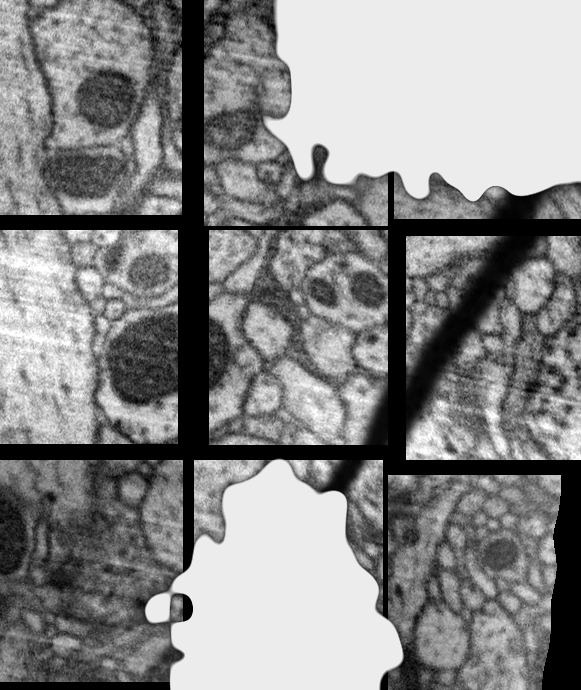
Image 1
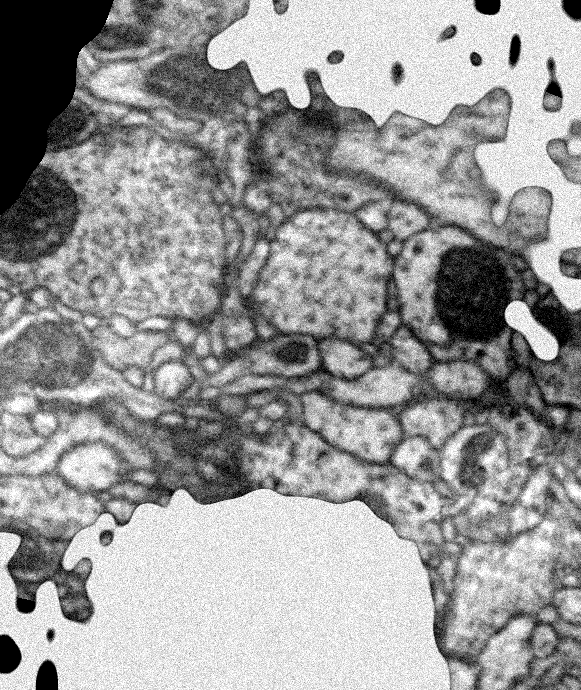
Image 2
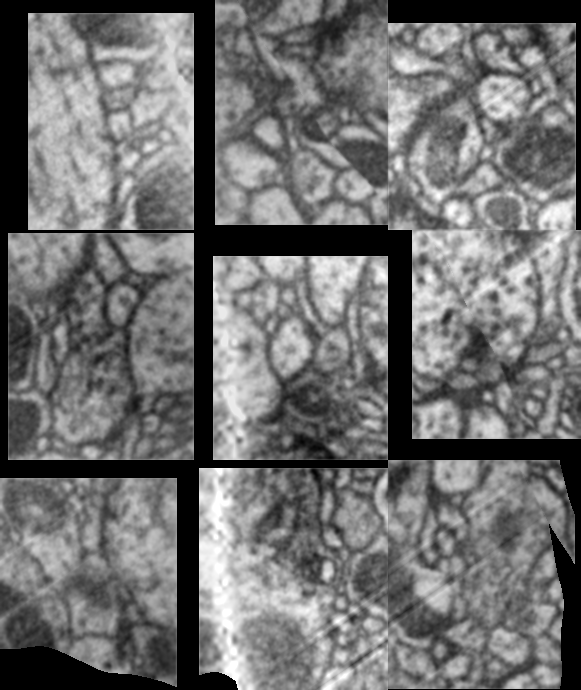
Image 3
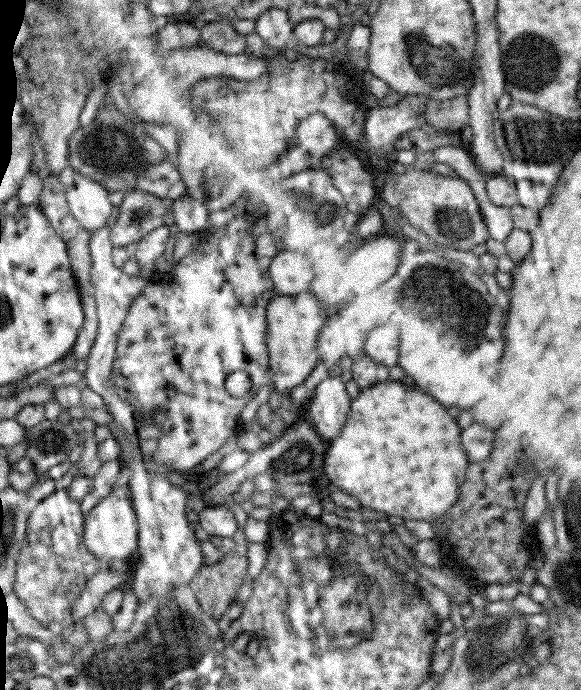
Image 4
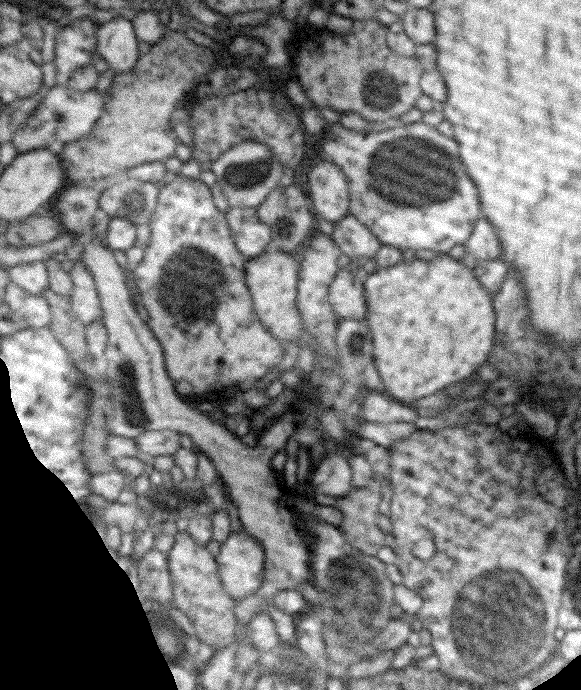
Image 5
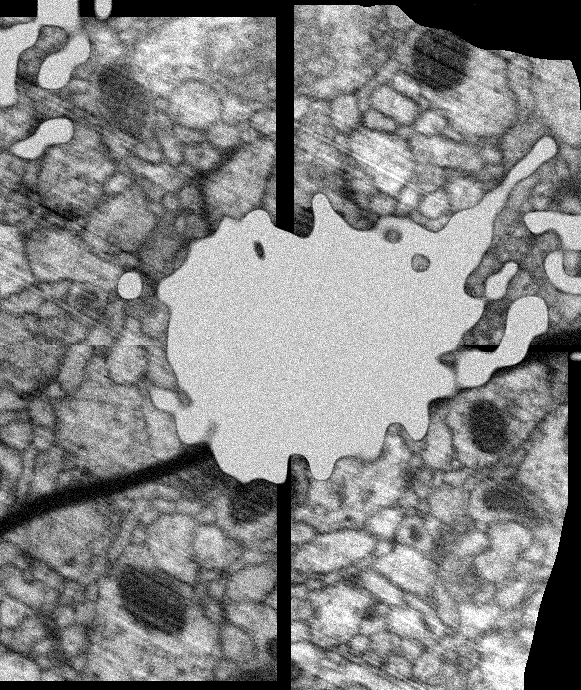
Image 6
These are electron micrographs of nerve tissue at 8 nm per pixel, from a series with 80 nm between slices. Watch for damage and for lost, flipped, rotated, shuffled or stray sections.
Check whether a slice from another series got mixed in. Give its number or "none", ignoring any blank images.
6

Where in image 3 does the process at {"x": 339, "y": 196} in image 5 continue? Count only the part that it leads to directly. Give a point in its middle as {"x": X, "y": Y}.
{"x": 250, "y": 167}

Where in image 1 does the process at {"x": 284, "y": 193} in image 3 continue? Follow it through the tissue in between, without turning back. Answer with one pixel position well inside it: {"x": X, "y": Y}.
{"x": 309, "y": 399}

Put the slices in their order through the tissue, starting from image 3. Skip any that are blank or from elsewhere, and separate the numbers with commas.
3, 4, 1, 2, 5

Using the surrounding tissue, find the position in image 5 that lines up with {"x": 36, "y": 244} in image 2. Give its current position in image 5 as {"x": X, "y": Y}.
{"x": 465, "y": 610}

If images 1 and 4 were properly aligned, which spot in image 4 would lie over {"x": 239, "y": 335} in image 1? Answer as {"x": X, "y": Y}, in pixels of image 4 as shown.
{"x": 394, "y": 276}

